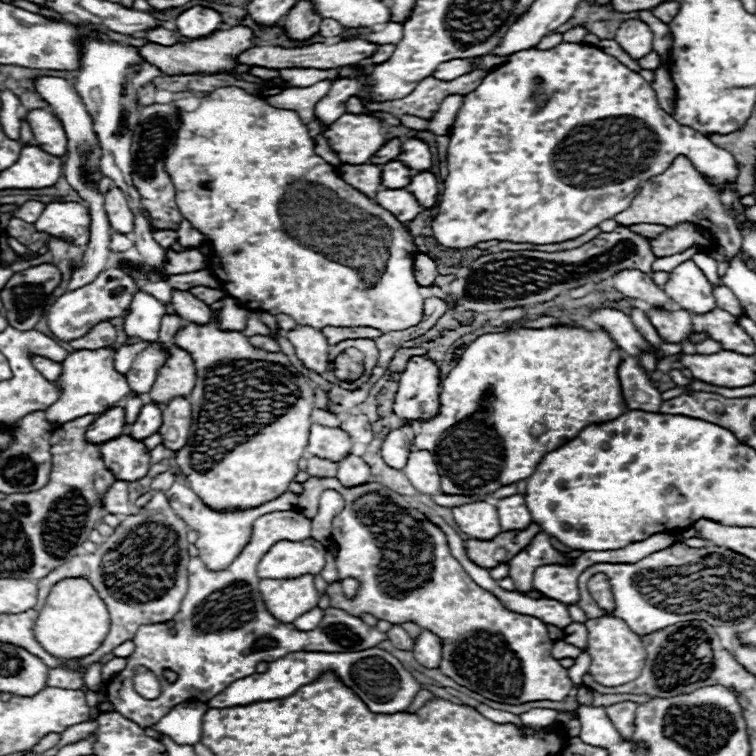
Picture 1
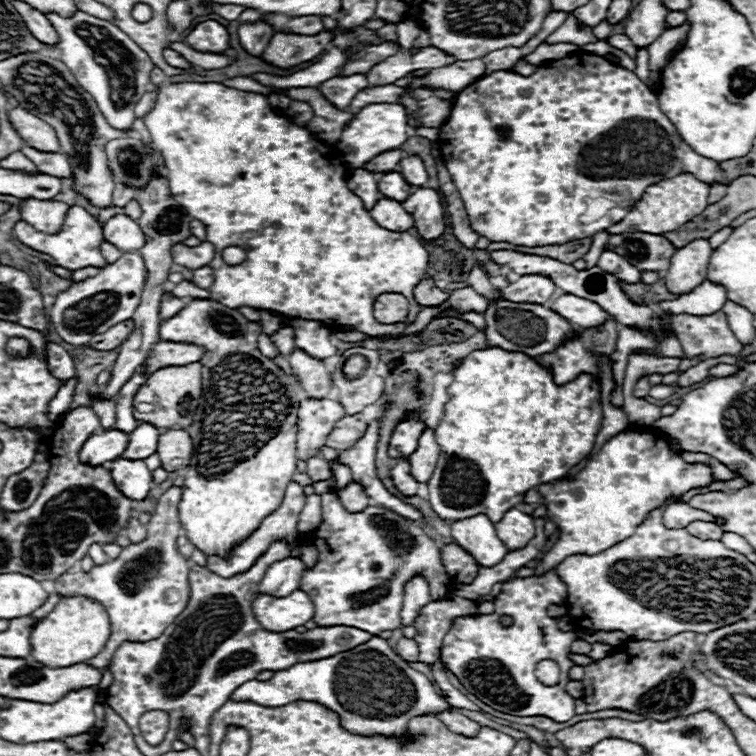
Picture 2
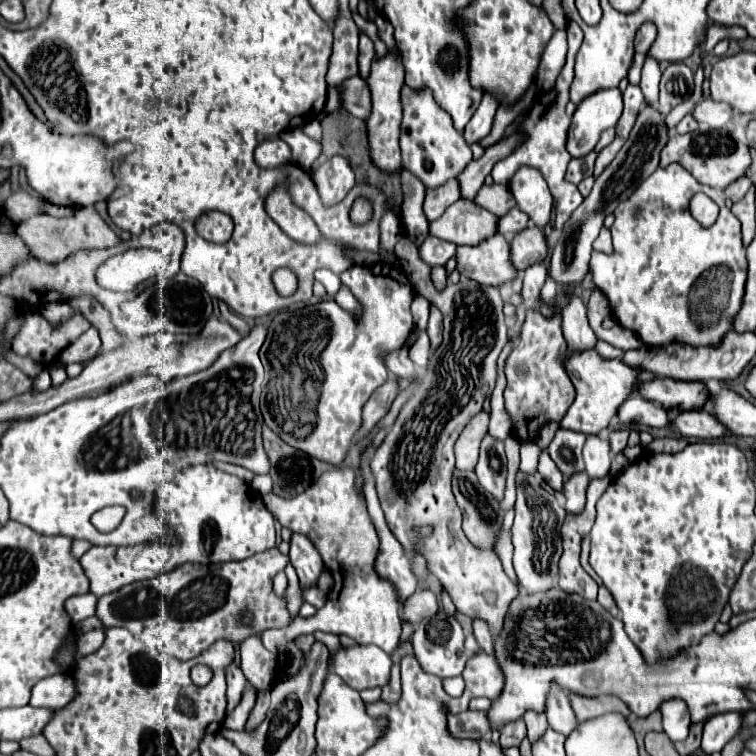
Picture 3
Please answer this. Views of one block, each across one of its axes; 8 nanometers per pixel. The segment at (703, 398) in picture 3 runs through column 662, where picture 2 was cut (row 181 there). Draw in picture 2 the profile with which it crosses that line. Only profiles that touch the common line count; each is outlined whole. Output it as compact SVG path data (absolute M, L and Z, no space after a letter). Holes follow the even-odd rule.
M386 172L378 180L378 190L386 198L394 198L398 202L404 202L414 192L414 186L410 186L400 172Z

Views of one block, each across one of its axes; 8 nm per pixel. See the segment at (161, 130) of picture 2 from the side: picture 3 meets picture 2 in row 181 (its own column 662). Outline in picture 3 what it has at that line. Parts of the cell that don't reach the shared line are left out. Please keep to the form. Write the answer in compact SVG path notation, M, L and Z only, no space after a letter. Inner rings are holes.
M674 162L666 168L658 168L650 178L646 178L638 190L614 210L616 222L610 228L612 240L614 240L614 254L606 256L602 252L592 252L590 260L590 274L592 284L600 288L612 308L614 318L628 330L636 332L644 344L650 346L662 346L666 342L686 342L690 346L708 346L714 342L720 342L726 332L730 330L730 322L734 320L734 314L740 310L742 294L744 294L744 282L746 282L746 252L742 246L742 234L740 234L740 222L738 218L724 206L724 198L718 190L710 190L708 186L702 186L696 182L696 178L690 176L682 164ZM704 192L708 194L718 206L720 214L716 222L710 228L704 228L698 220L690 214L690 200L694 194ZM712 268L712 282L700 282L700 278ZM698 290L720 290L726 292L726 310L724 310L724 298L722 298L722 310L720 320L716 320L718 310L704 310L704 314L696 314L692 310L692 292L698 294Z

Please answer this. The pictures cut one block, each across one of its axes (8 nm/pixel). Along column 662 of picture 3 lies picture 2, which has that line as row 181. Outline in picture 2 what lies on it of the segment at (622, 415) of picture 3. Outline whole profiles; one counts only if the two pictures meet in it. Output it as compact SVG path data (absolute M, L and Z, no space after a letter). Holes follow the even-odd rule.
M406 156L398 164L398 172L412 184L412 186L426 186L428 172L424 162L418 156Z

